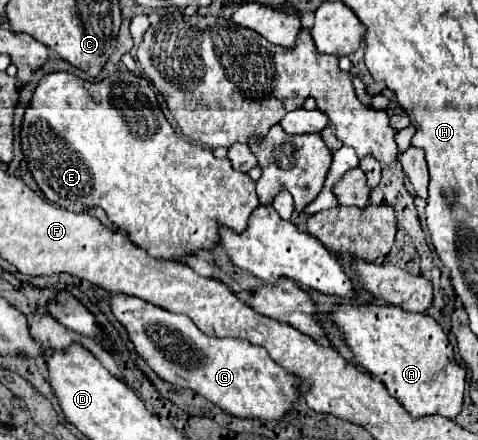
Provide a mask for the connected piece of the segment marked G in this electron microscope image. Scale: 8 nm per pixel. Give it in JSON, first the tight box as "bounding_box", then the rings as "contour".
{"bounding_box":[110,295,300,421],"contour":[[[110,295],[110,303],[112,313],[126,327],[136,351],[164,381],[194,389],[236,417],[272,421],[292,409],[300,381],[276,365],[264,347],[256,347],[244,339],[212,339],[188,317],[170,313],[132,295]]]}

